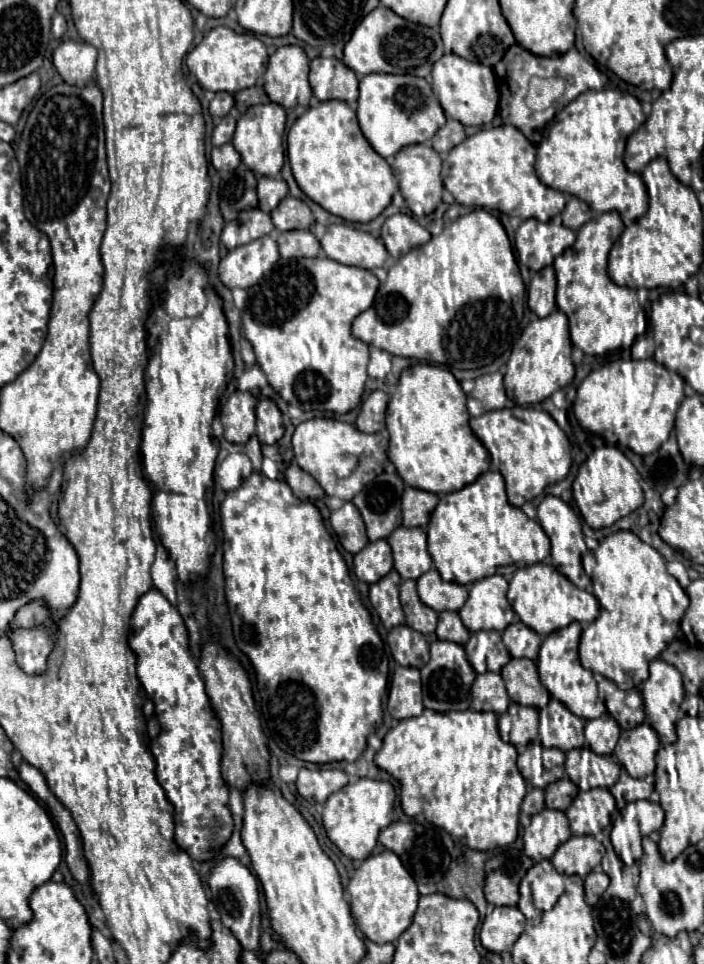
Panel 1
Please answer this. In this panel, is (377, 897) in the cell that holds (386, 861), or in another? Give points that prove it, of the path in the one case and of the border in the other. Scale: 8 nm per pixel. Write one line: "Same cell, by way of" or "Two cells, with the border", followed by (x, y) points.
Same cell, by way of (389, 881), (387, 897)

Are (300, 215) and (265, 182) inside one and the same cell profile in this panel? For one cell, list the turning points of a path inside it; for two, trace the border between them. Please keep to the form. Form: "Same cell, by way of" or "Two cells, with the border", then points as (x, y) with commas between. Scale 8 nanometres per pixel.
Two cells, with the border (270, 213), (279, 205), (279, 202), (281, 202), (281, 200), (283, 200), (283, 198), (286, 198), (288, 195)

